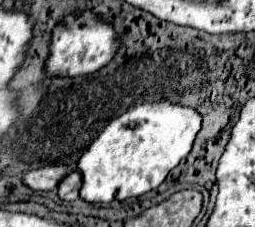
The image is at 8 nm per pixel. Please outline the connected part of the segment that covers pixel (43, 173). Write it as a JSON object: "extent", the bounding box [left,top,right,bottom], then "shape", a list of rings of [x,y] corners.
{"extent":[21,167,75,191],"shape":[[[41,167],[25,173],[21,179],[31,191],[53,191],[57,189],[59,179],[63,179],[63,175],[67,175],[71,169],[75,167]]]}

